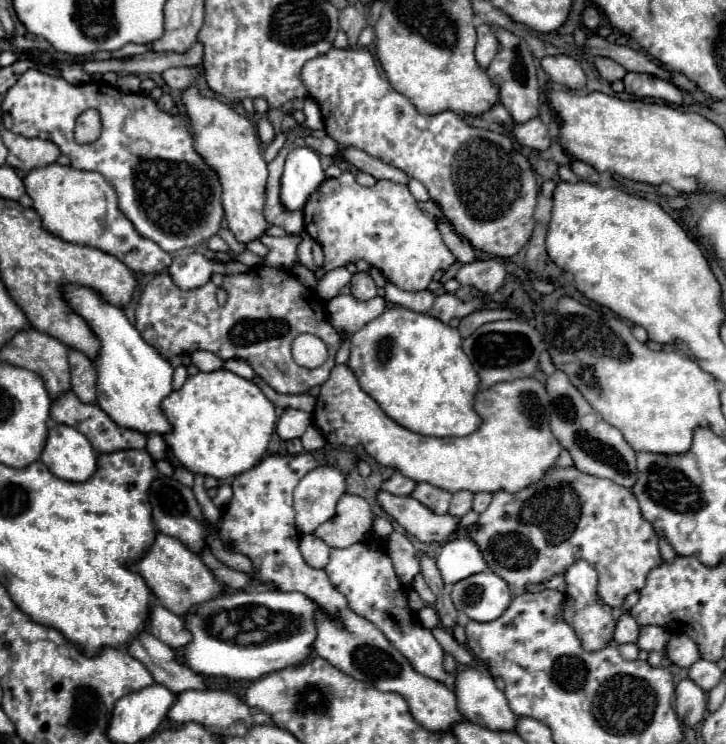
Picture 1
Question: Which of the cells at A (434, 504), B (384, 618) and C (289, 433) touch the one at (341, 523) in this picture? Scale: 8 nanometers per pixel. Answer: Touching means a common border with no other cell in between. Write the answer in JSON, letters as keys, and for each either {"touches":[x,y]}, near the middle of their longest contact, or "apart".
{"A":"apart","B":{"touches":[349,546]},"C":"apart"}

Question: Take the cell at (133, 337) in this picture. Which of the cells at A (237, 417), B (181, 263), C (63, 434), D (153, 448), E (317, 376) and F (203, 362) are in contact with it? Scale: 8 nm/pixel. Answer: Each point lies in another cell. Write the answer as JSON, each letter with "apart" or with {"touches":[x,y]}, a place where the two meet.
{"A":{"touches":[165,415]},"B":"apart","C":"apart","D":{"touches":[155,433]},"E":{"touches":[149,344]},"F":"apart"}

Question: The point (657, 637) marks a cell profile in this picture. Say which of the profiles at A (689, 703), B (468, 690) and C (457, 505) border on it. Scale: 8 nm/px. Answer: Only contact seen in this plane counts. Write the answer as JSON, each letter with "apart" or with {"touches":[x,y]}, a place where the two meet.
{"A":"apart","B":"apart","C":"apart"}

